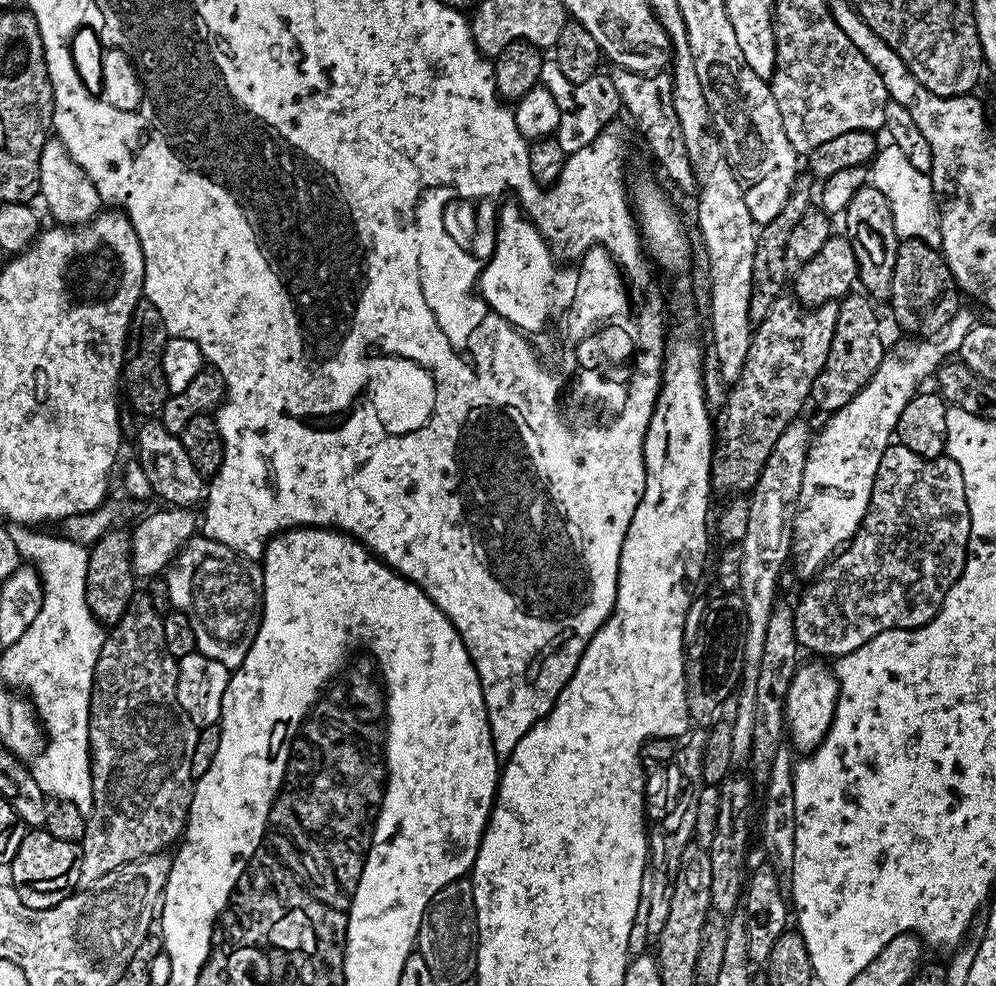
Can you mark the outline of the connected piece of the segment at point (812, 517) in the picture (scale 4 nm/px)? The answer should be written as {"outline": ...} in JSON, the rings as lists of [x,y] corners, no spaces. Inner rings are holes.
{"outline":[[[962,306],[938,334],[927,338],[900,338],[904,340],[885,351],[878,370],[874,370],[860,393],[831,413],[825,419],[828,421],[824,429],[815,433],[802,473],[790,555],[791,563],[796,563],[796,572],[804,582],[811,581],[860,529],[868,513],[878,462],[882,462],[882,454],[893,443],[896,423],[902,410],[906,410],[906,402],[916,395],[927,376],[928,379],[935,377],[936,369],[959,353],[966,334],[977,323],[978,317],[968,306]]]}

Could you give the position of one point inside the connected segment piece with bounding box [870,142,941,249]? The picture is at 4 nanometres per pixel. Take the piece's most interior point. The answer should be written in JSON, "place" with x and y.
{"place":[909,192]}

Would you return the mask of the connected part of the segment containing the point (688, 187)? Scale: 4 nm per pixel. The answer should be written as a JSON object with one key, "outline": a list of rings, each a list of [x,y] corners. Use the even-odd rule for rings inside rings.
{"outline":[[[616,68],[611,78],[620,95],[623,111],[628,111],[636,119],[637,126],[644,131],[644,140],[653,158],[682,191],[695,193],[694,170],[690,166],[690,158],[686,158],[686,141],[682,139],[682,126],[678,126],[678,114],[674,114],[671,75],[627,72],[625,68]]]}

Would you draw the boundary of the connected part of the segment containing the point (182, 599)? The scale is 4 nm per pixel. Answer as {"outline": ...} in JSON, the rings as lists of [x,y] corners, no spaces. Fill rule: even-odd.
{"outline":[[[196,534],[176,553],[166,577],[173,609],[184,614],[193,627],[195,651],[201,652],[206,658],[214,658],[214,662],[222,662],[222,666],[230,670],[239,670],[260,628],[260,610],[264,599],[263,567],[255,559],[230,550],[230,546],[222,546],[222,542]]]}

